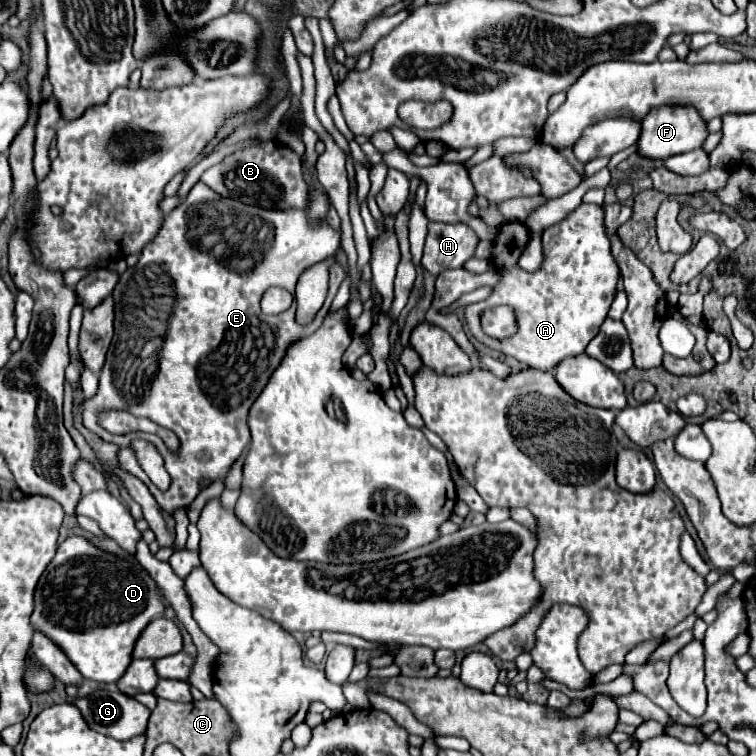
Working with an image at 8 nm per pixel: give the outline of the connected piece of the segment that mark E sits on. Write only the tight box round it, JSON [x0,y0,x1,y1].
[83,181,347,513]

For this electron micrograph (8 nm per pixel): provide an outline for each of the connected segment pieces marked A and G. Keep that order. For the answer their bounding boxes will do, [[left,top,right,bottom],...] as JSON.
[[465,204,619,371],[73,691,151,741]]

